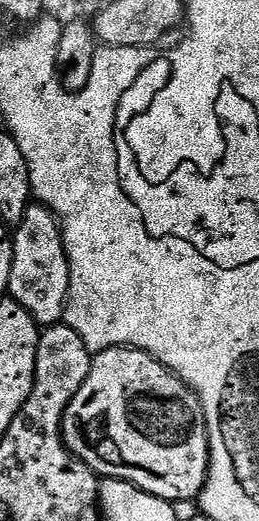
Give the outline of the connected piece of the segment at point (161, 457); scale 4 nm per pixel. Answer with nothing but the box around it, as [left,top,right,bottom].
[62,347,210,503]

